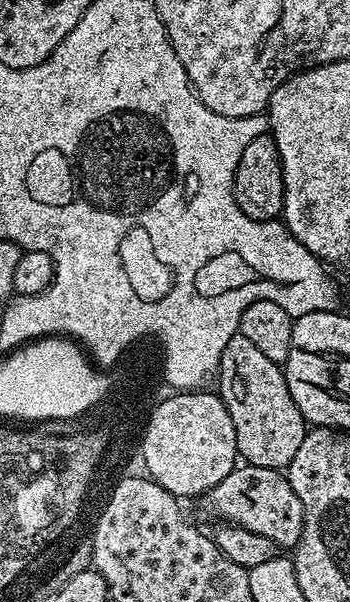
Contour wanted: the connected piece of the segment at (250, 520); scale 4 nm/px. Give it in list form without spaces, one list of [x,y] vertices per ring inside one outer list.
[[[248,464],[234,467],[208,493],[212,508],[224,521],[267,536],[279,548],[296,546],[303,528],[303,506],[291,488],[288,477],[280,471]]]

